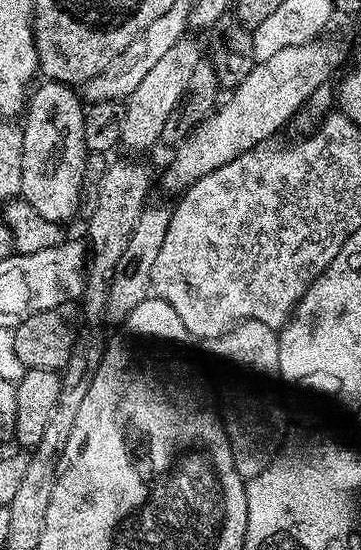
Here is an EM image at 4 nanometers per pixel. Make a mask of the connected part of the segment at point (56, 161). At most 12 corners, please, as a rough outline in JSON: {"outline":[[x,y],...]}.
{"outline":[[48,80],[26,100],[19,195],[63,225],[80,206],[84,109]]}

